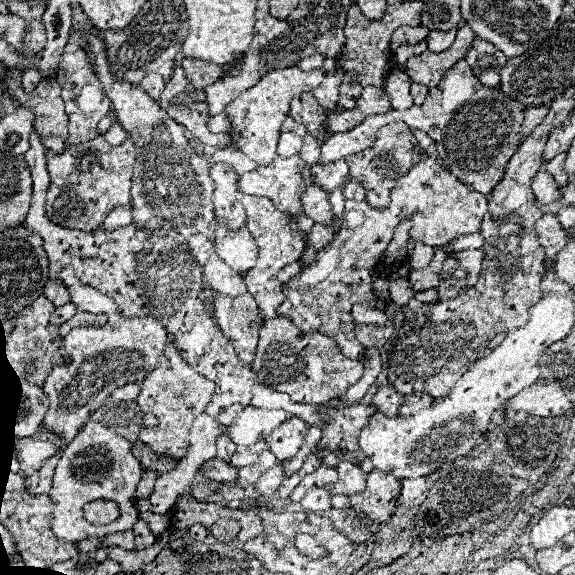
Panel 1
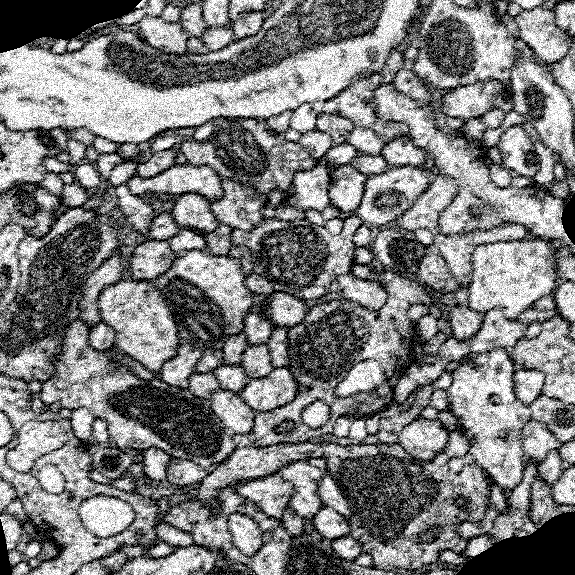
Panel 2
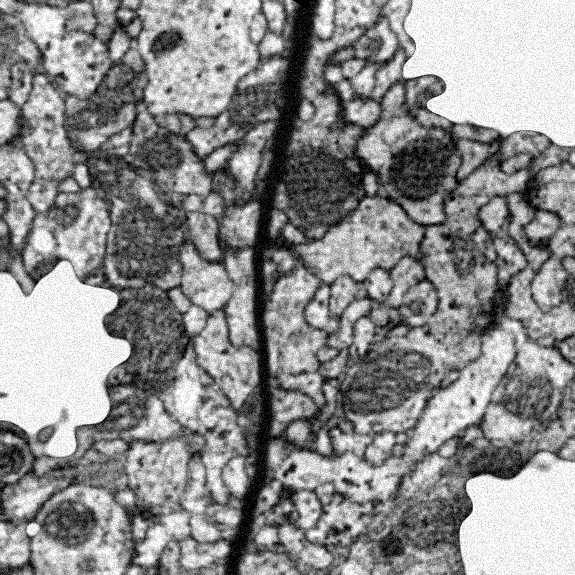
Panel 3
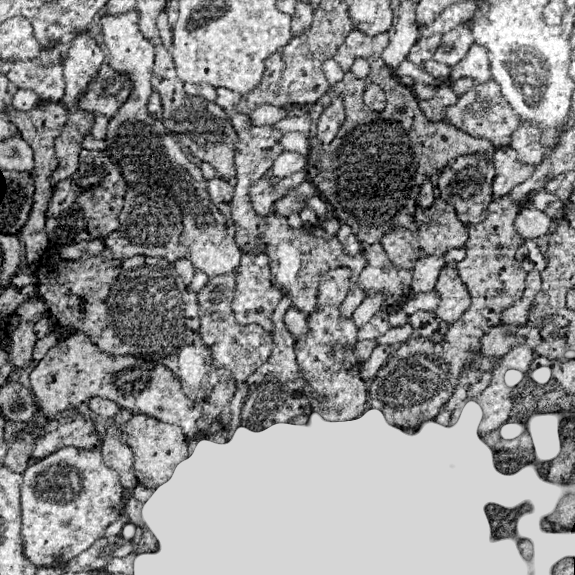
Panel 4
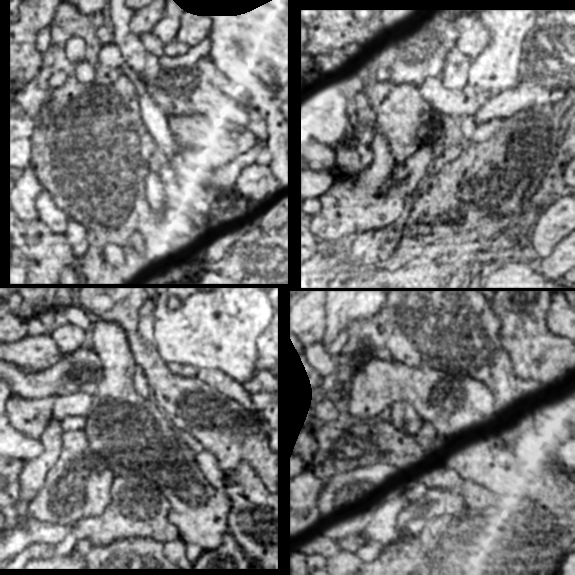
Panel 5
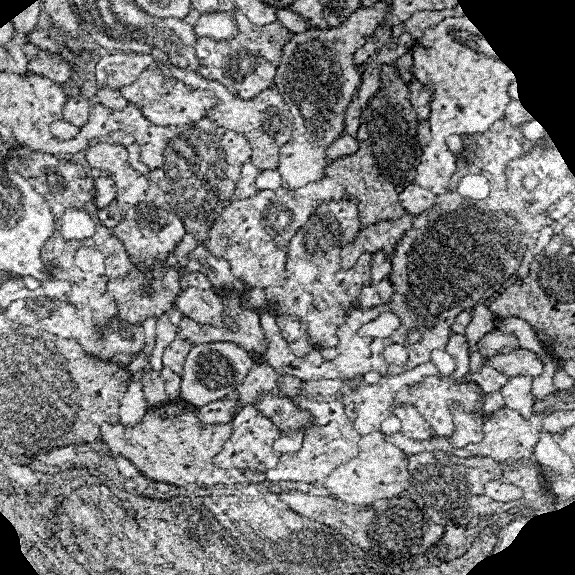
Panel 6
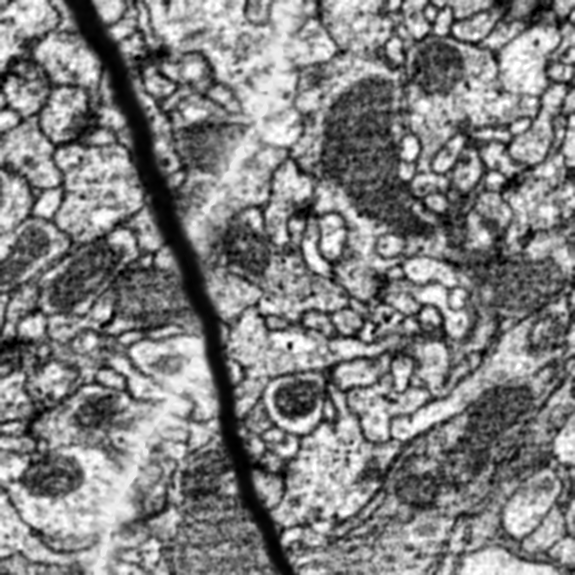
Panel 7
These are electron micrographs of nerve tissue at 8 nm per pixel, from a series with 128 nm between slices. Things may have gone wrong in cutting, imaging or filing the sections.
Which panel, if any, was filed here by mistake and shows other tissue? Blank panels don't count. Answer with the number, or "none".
2

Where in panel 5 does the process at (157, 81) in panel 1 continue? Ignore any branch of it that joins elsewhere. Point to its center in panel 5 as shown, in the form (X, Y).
(142, 388)

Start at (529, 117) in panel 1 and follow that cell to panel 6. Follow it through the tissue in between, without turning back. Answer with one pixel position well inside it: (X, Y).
(520, 362)

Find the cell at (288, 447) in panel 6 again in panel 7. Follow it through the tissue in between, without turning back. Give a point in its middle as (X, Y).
(403, 369)

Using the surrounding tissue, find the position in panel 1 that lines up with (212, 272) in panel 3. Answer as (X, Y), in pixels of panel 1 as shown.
(230, 223)

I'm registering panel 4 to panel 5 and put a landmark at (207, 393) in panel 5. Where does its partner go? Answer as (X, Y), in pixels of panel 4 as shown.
(218, 115)

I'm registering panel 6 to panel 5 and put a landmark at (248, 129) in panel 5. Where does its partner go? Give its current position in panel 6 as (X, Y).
(554, 371)

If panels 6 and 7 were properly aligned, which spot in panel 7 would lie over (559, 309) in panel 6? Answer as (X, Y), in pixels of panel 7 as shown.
(465, 83)

